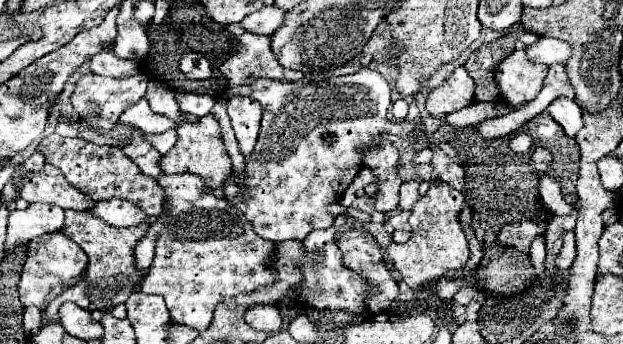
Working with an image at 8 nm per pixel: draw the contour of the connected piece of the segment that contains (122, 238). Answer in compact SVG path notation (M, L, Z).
M66 210L66 224L62 232L66 236L72 236L76 244L88 254L90 262L86 268L86 274L80 278L76 286L66 288L60 296L64 302L74 302L88 310L112 310L116 304L124 304L132 292L138 290L140 282L144 280L146 272L136 268L134 248L136 244L146 236L148 232L148 220L140 222L134 228L114 228L106 224L102 218L92 216L92 212L78 212L78 210Z

